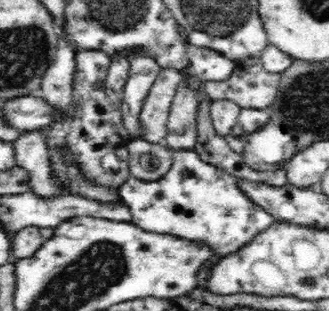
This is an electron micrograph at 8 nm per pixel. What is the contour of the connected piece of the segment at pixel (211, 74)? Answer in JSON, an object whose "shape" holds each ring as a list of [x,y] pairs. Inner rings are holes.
{"shape":[[[192,46],[189,50],[191,75],[203,81],[222,81],[234,71],[234,61],[208,48]]]}

